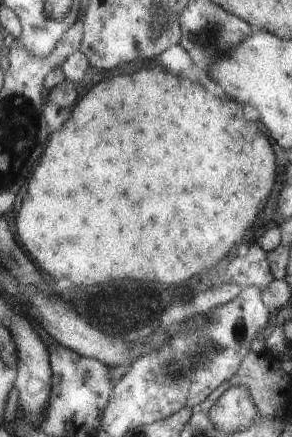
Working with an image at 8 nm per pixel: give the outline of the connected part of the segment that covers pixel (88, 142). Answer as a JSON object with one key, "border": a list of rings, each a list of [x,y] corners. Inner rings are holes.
{"border":[[[140,69],[136,73],[116,75],[98,83],[90,89],[74,107],[74,115],[50,137],[48,147],[42,155],[38,169],[32,175],[28,185],[28,197],[20,207],[16,229],[20,241],[24,243],[30,257],[40,263],[42,271],[52,277],[68,277],[76,285],[98,285],[110,279],[144,279],[164,285],[180,285],[200,273],[202,269],[212,269],[222,261],[238,241],[248,233],[260,211],[264,209],[274,185],[276,185],[276,153],[268,137],[260,131],[258,123],[252,123],[244,117],[238,103],[230,99],[220,99],[214,93],[206,91],[202,85],[192,83],[184,77],[176,77],[168,71]]]}

